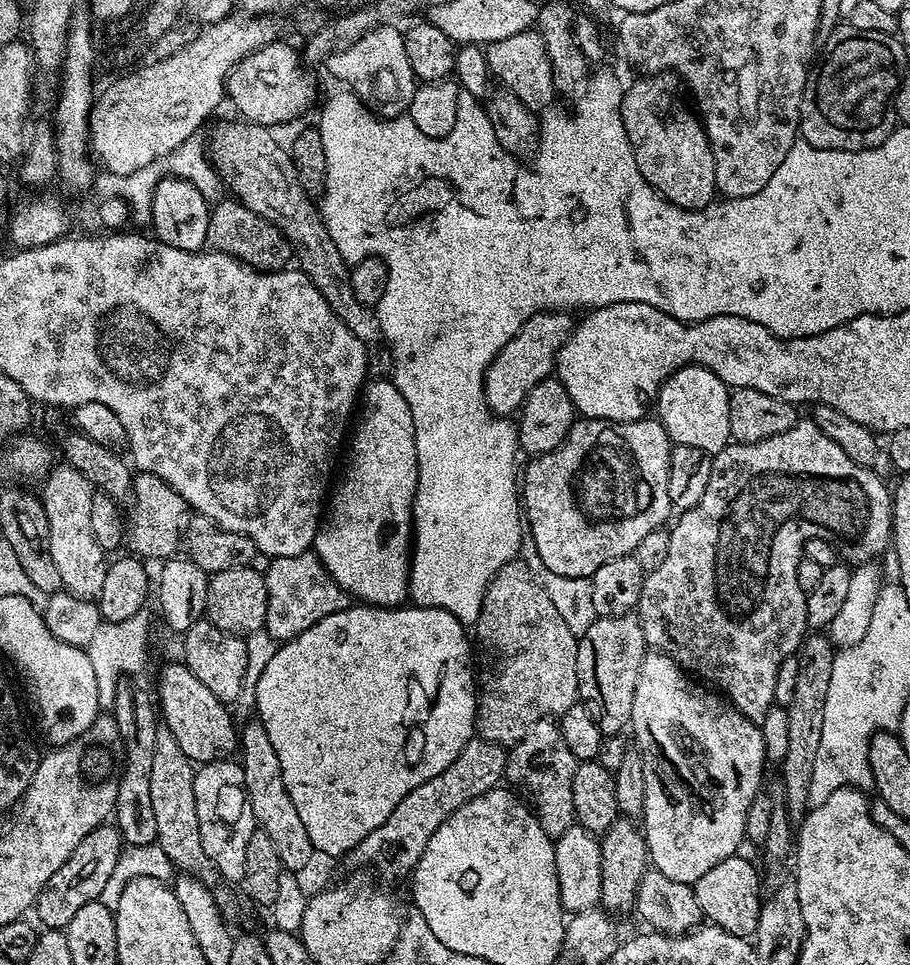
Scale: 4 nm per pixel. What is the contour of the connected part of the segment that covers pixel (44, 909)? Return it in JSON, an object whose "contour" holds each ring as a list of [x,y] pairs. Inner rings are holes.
{"contour":[[[105,822],[86,834],[86,838],[78,842],[74,854],[70,854],[70,858],[62,862],[62,866],[58,866],[54,874],[50,874],[50,882],[46,882],[40,897],[36,899],[34,913],[44,923],[43,927],[48,930],[63,930],[67,928],[70,918],[74,918],[74,914],[78,914],[78,910],[86,906],[86,902],[99,900],[102,890],[106,890],[106,882],[110,882],[110,874],[114,873],[121,851],[120,831],[115,823]]]}

